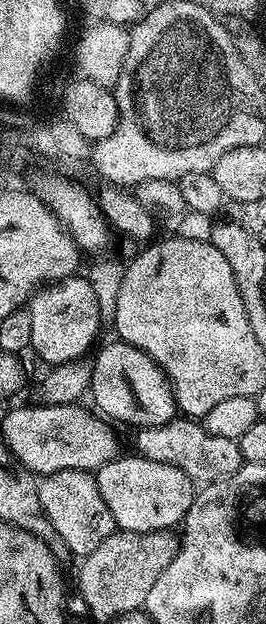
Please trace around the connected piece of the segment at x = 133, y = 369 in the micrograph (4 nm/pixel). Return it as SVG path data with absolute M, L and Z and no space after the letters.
M114 343L105 345L103 349L100 347L94 353L96 356L93 356L91 365L89 396L95 399L96 406L104 412L102 415L108 421L120 420L123 424L132 424L132 429L135 430L161 426L176 419L175 395L167 376L159 369L158 364L149 358L149 354L137 350L137 346Z

